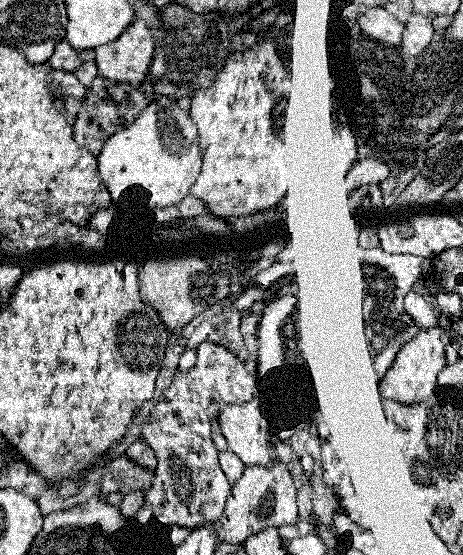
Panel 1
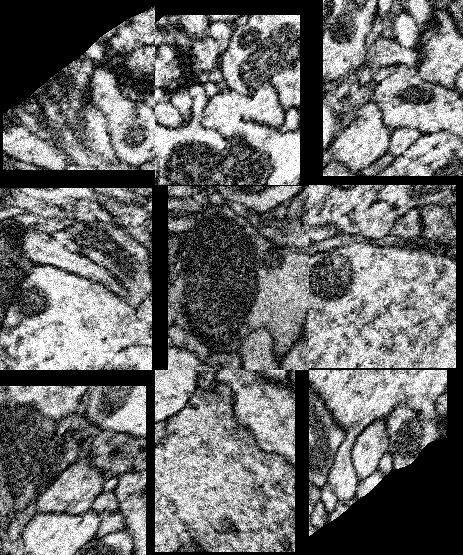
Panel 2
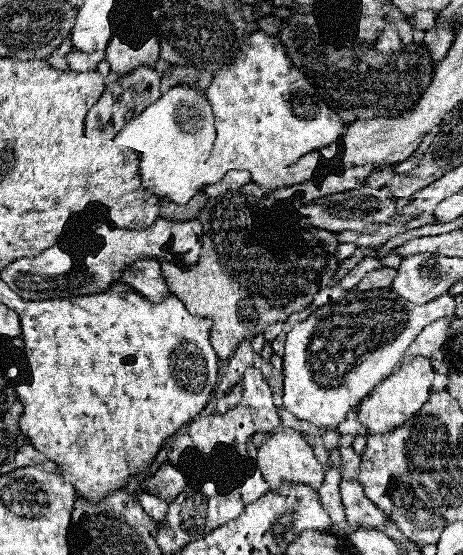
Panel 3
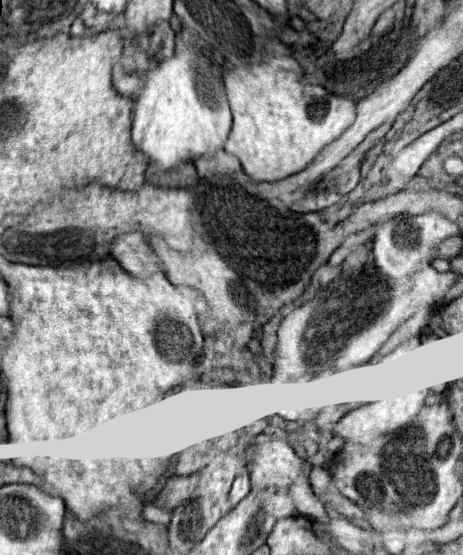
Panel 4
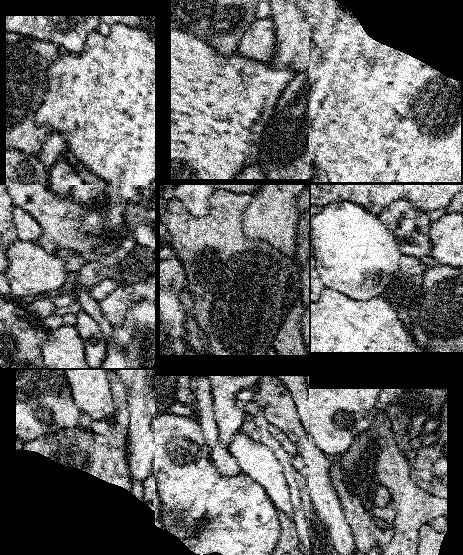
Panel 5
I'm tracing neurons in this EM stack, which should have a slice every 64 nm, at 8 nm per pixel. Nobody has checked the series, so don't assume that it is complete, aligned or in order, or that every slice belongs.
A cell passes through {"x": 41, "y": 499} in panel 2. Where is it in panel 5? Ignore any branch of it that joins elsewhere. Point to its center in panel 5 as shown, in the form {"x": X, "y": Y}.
{"x": 452, "y": 246}

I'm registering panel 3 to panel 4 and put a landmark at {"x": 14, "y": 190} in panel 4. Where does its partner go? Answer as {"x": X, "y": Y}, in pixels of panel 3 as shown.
{"x": 20, "y": 237}

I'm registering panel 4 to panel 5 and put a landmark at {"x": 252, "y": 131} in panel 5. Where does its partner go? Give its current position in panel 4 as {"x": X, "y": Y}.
{"x": 87, "y": 280}

